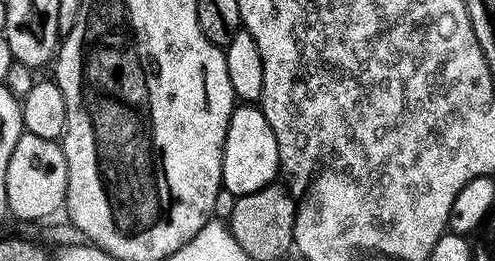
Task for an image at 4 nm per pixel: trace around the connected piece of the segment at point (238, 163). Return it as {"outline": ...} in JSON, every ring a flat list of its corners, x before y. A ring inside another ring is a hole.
{"outline":[[238,104,233,110,231,121,227,123,227,139,223,143,223,171,221,172,223,188,233,192,236,198,251,195,251,191,259,191,263,187,274,184,280,172,279,143,275,139,275,131,271,131,271,123,267,123,263,111,256,104]]}

